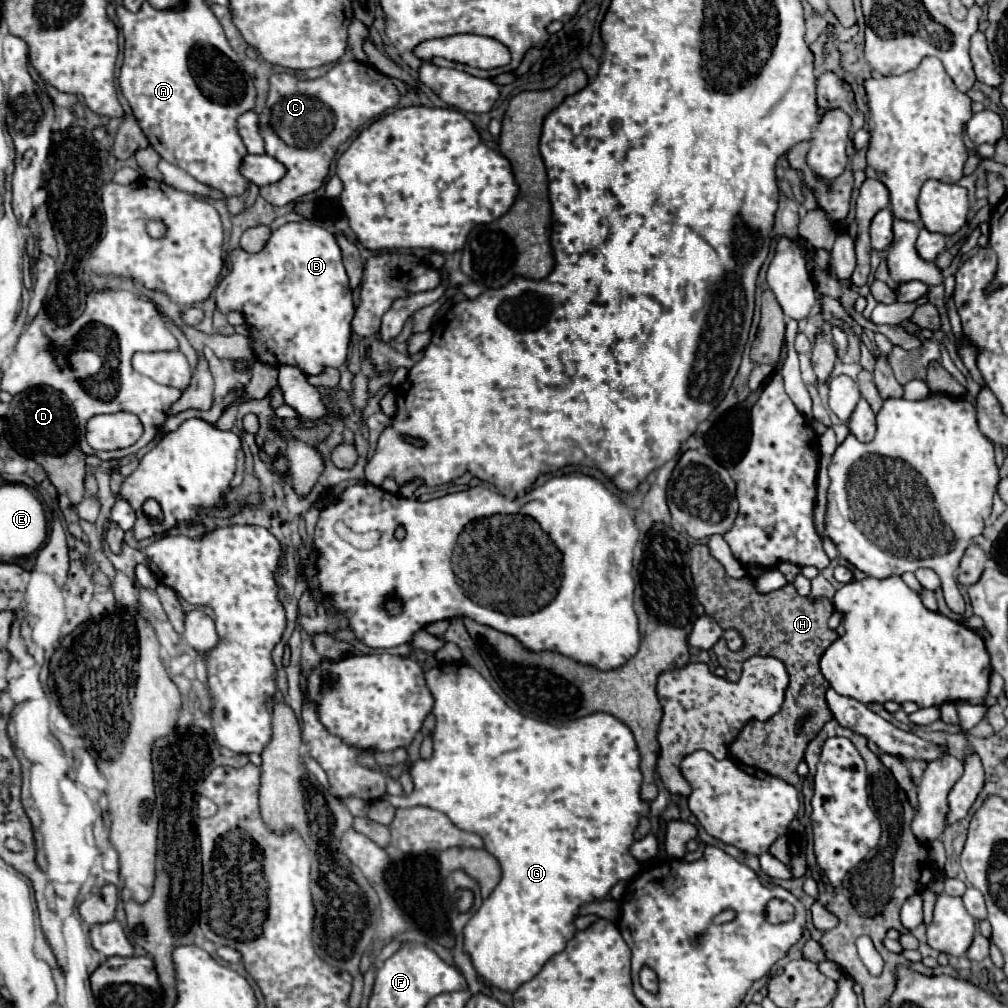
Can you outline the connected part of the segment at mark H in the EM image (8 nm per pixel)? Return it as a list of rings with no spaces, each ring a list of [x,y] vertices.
[[[705,544],[691,548],[691,574],[697,598],[705,606],[705,612],[713,616],[723,630],[735,628],[745,638],[745,648],[741,652],[731,652],[725,638],[719,638],[719,642],[713,646],[719,664],[727,670],[727,680],[737,682],[741,678],[741,664],[751,656],[775,656],[785,664],[785,670],[791,678],[781,710],[765,722],[751,720],[745,724],[741,732],[743,738],[739,734],[731,744],[731,754],[747,766],[769,772],[771,776],[777,776],[789,784],[797,784],[801,780],[797,774],[797,764],[803,760],[807,744],[817,736],[823,724],[833,718],[825,700],[829,682],[819,670],[819,656],[833,640],[837,640],[837,632],[827,626],[835,610],[831,600],[811,600],[807,596],[799,596],[793,584],[761,594],[755,590],[753,578],[727,576],[721,562],[711,556]]]

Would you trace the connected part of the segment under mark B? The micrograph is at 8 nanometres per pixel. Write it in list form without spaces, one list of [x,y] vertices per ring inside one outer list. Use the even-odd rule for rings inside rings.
[[[313,220],[286,223],[271,234],[267,246],[261,252],[249,254],[237,248],[229,254],[229,260],[231,272],[221,280],[215,290],[217,308],[225,314],[229,310],[237,310],[245,316],[245,322],[251,330],[257,360],[267,362],[271,366],[291,364],[303,370],[305,374],[319,374],[325,366],[339,368],[345,362],[355,306],[349,288],[349,278],[341,260],[341,250],[331,232],[327,232]]]

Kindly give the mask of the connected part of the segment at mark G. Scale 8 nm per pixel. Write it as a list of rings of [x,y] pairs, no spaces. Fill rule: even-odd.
[[[443,664],[443,666],[435,666],[425,674],[427,686],[435,698],[435,706],[433,706],[433,716],[437,718],[437,726],[433,732],[433,758],[429,760],[419,760],[413,764],[399,764],[399,766],[379,766],[377,760],[369,754],[369,752],[361,752],[359,764],[367,766],[371,770],[381,770],[383,774],[389,774],[393,778],[399,778],[401,772],[409,772],[413,778],[413,792],[409,796],[389,796],[389,802],[395,808],[401,806],[427,806],[427,808],[435,808],[443,814],[447,814],[451,818],[451,822],[467,832],[475,832],[483,838],[485,842],[485,850],[491,852],[503,870],[503,878],[497,884],[497,888],[493,890],[493,894],[483,900],[481,908],[471,916],[471,920],[467,922],[465,930],[463,930],[463,950],[465,954],[471,958],[477,974],[487,980],[491,986],[503,990],[503,992],[515,992],[521,984],[533,980],[533,976],[537,976],[541,972],[541,968],[559,952],[563,952],[565,944],[569,938],[573,938],[573,934],[577,932],[575,926],[571,924],[573,918],[579,914],[579,906],[591,900],[599,900],[603,896],[607,896],[607,892],[611,890],[611,886],[619,880],[631,880],[641,872],[641,864],[631,856],[629,846],[633,842],[633,832],[639,824],[639,818],[649,812],[649,802],[641,800],[639,796],[639,786],[641,786],[641,770],[639,770],[639,752],[637,752],[637,744],[633,740],[631,730],[617,718],[613,718],[611,714],[605,712],[597,712],[597,714],[589,714],[583,716],[579,720],[573,722],[565,722],[561,726],[551,726],[551,724],[543,724],[537,722],[533,718],[527,718],[515,710],[511,710],[501,698],[499,694],[489,686],[489,682],[471,666],[467,664]]]

